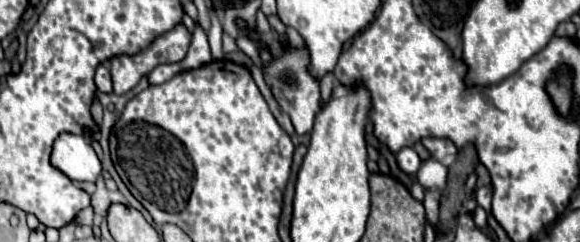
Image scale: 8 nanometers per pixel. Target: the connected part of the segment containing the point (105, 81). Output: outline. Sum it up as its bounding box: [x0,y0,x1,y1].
[95,62,113,94]

